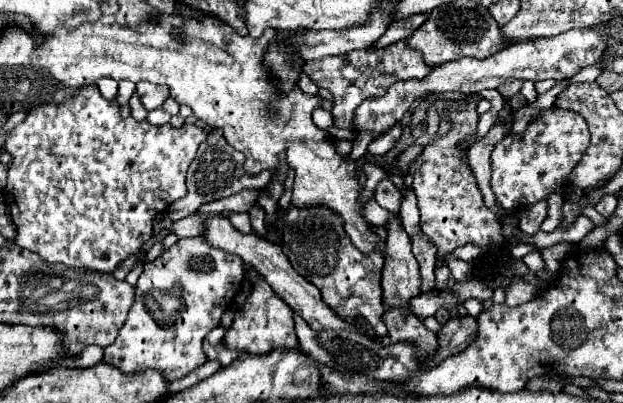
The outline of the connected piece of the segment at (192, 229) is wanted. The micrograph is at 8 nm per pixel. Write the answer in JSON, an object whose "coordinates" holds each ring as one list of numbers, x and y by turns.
{"coordinates":[[191,214,191,216,183,218,183,220,179,220,179,222,163,218,163,220,155,220,155,232,153,234,159,236,159,232,167,228,169,232,173,232,173,234,177,234,181,238,185,238,185,236,201,236,203,224,205,222,203,222,203,218,199,214]]}

